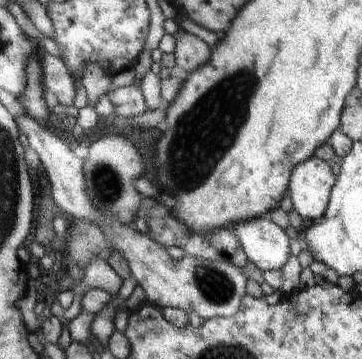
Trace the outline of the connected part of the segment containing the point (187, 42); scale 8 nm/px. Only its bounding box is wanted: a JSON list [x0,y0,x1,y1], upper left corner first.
[174,28,212,76]

